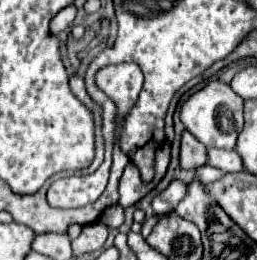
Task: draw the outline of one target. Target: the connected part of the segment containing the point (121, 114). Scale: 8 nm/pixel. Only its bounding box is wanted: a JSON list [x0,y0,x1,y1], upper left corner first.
[96,63,142,130]

